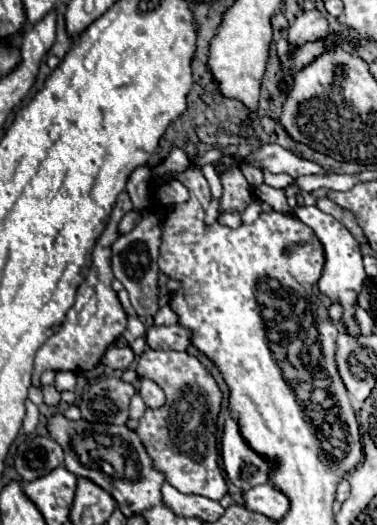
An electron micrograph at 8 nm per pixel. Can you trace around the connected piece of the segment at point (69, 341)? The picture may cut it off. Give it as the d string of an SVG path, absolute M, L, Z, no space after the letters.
M122 191L118 195L118 199L116 199L114 211L112 211L112 215L108 219L108 225L106 225L106 231L102 233L102 237L98 239L98 243L94 247L90 273L84 279L84 283L78 287L78 295L76 295L74 307L66 313L66 321L62 323L60 331L54 333L36 353L34 375L32 375L32 385L34 387L40 387L40 375L44 371L48 371L48 369L72 371L72 373L94 369L100 363L100 359L106 353L106 349L124 333L128 315L124 313L124 309L122 309L122 305L118 301L118 295L110 287L110 283L114 279L112 267L110 267L110 261L112 261L112 249L110 247L112 247L112 241L116 241L116 237L120 237L118 223L130 209L132 209L130 195L126 191Z

